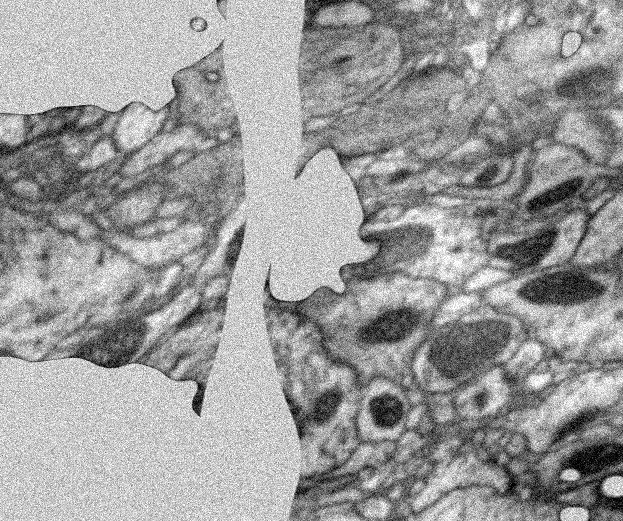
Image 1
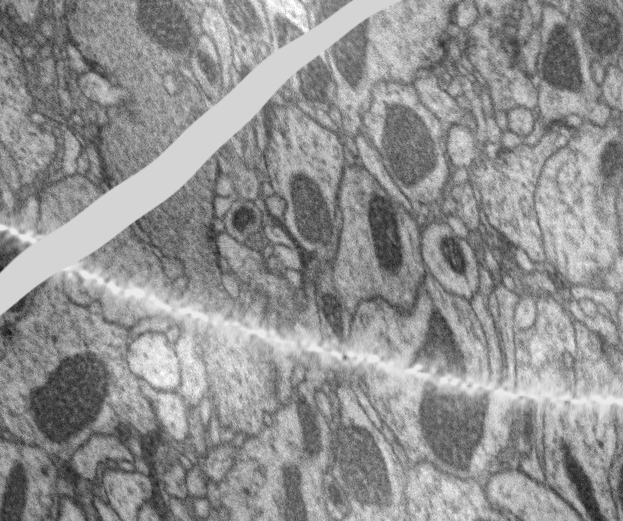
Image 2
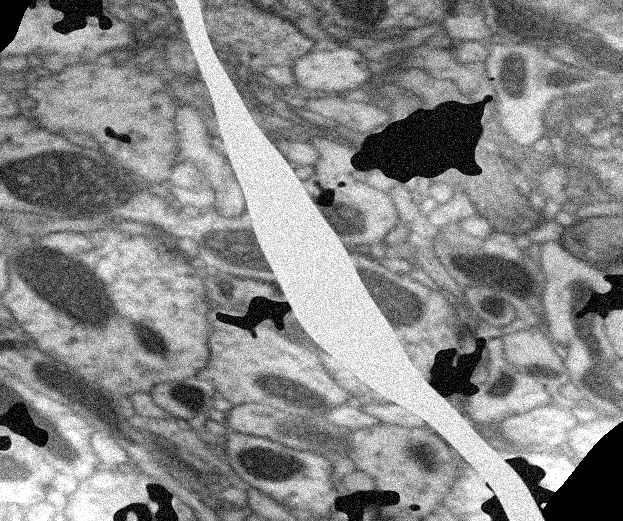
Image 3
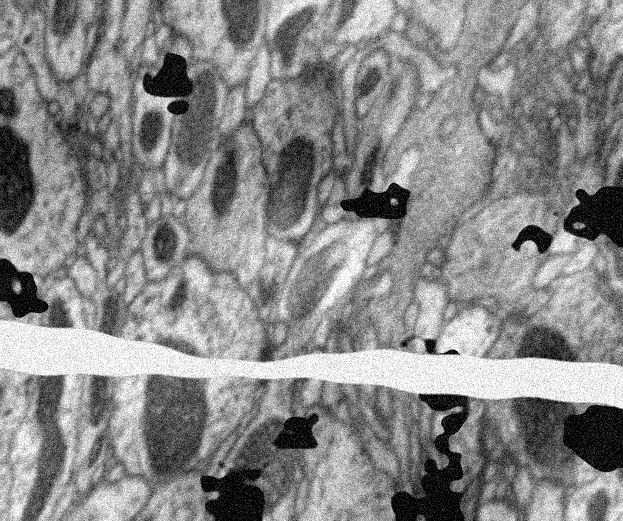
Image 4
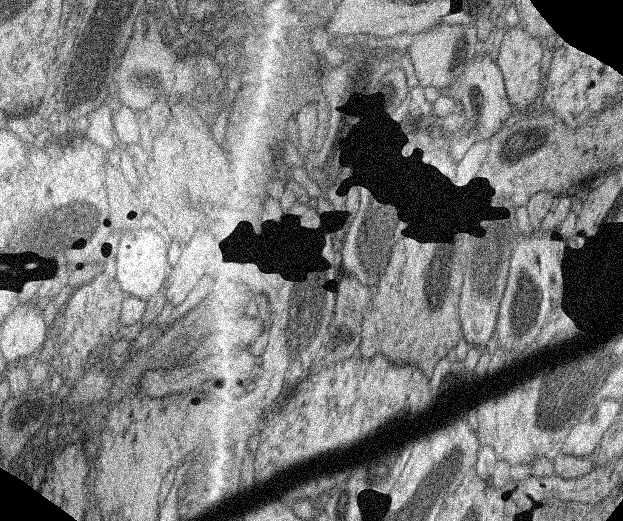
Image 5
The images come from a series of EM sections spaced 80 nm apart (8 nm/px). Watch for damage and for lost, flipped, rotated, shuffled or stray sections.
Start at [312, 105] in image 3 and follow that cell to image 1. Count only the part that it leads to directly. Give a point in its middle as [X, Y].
[160, 151]

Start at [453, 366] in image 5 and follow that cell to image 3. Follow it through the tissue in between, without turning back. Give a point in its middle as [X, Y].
[184, 398]

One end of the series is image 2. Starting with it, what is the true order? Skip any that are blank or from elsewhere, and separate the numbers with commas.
2, 1, 4, 5, 3

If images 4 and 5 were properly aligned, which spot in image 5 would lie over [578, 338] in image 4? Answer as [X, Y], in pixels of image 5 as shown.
[57, 186]

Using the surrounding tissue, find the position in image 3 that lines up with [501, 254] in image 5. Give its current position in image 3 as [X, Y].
[313, 444]

